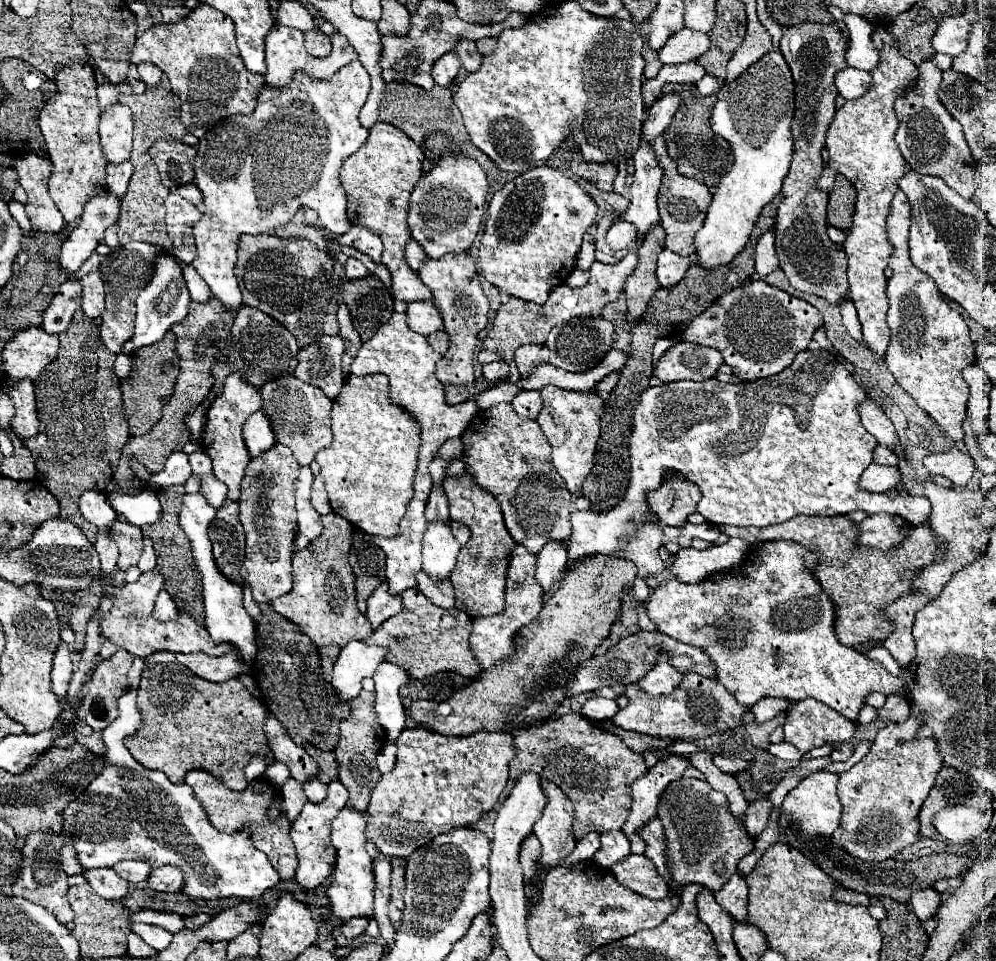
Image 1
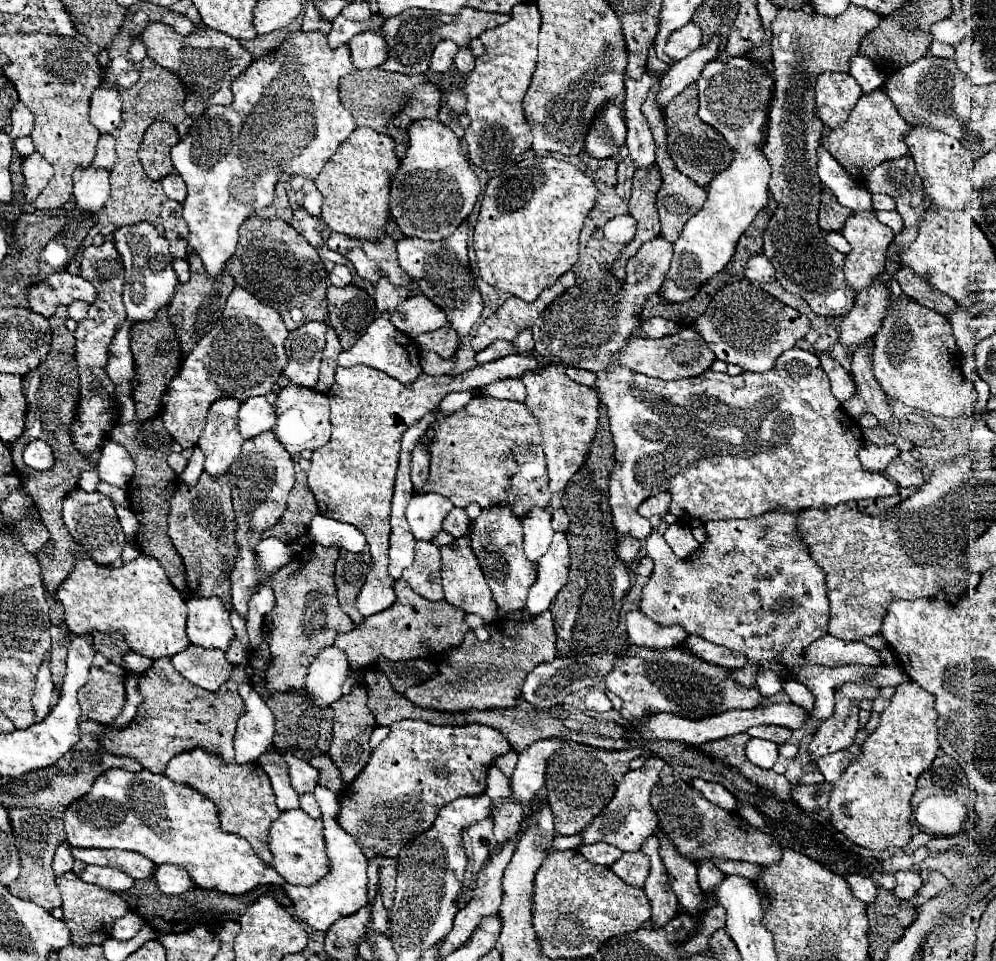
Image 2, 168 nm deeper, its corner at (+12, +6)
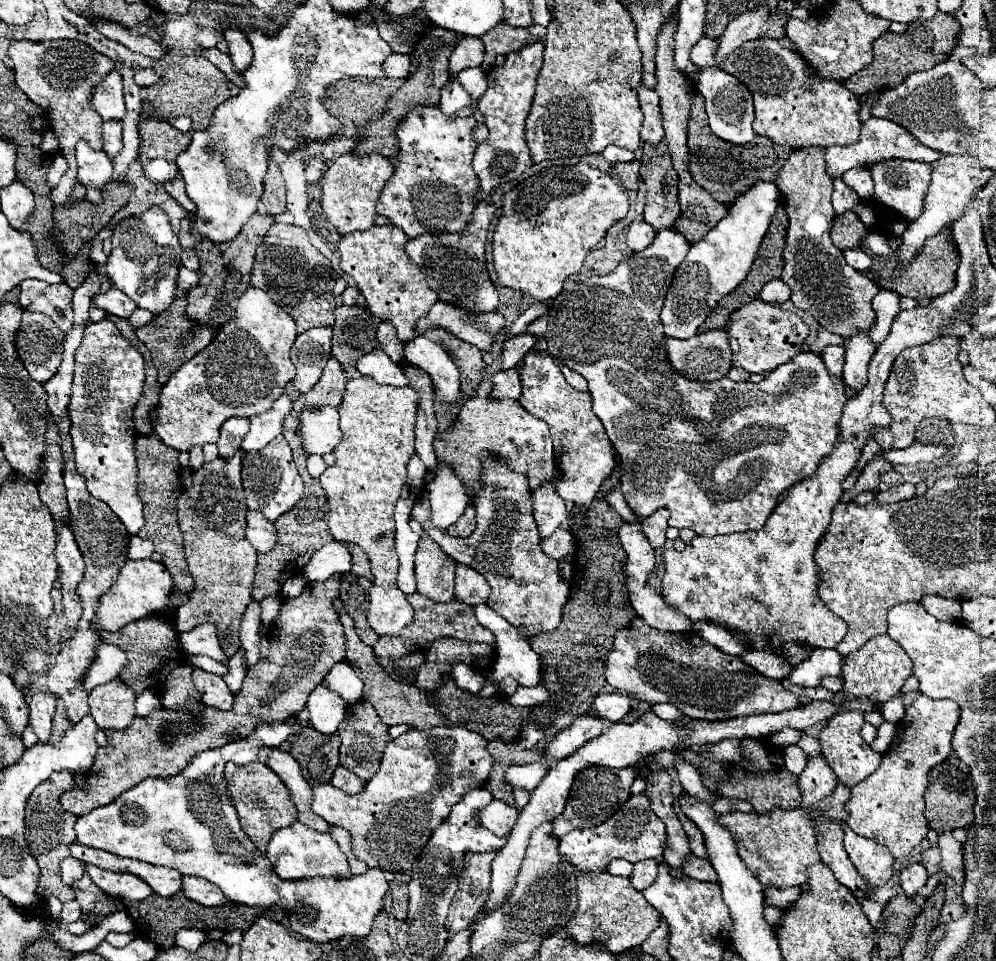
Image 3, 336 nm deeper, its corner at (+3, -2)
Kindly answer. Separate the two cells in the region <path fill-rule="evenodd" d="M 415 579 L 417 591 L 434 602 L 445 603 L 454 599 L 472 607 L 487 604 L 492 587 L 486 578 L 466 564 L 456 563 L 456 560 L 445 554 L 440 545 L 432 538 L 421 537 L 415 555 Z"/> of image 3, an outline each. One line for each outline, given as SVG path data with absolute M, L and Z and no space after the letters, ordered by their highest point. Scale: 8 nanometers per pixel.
M421 537L415 555L417 591L434 602L455 599L456 560L445 554L432 538Z
M455 564L455 599L472 607L487 604L492 587L486 578L466 564Z

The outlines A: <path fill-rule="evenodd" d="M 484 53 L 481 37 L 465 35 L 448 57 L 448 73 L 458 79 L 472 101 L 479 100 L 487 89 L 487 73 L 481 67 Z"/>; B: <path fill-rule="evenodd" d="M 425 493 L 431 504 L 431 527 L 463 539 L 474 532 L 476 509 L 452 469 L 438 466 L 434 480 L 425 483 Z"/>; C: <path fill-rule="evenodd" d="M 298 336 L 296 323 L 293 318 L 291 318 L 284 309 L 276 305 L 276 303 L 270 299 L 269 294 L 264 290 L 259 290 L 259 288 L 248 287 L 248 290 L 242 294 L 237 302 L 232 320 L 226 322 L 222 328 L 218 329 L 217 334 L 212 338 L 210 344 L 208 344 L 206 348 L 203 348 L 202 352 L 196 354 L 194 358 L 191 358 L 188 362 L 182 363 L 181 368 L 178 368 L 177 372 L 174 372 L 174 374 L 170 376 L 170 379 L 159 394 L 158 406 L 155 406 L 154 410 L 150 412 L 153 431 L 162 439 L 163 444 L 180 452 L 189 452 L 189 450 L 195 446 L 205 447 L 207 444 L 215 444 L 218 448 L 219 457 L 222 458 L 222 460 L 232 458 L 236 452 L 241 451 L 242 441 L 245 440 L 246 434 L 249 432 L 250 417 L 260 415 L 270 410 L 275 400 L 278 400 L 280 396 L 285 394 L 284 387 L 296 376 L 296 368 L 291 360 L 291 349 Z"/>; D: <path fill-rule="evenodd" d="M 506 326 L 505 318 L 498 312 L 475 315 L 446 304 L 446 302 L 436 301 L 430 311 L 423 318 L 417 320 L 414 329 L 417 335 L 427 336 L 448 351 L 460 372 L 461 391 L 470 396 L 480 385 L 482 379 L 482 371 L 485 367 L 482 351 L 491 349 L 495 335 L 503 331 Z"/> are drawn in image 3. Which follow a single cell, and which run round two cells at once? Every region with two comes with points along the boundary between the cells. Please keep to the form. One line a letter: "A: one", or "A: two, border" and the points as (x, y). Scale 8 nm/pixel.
A: two, border (480, 66), (466, 67), (454, 76)
B: two, border (471, 502), (459, 517), (447, 529)
C: two, border (248, 419), (244, 416), (229, 417), (219, 427), (218, 439), (215, 445)
D: two, border (425, 334), (429, 328), (443, 328), (461, 339), (472, 343), (481, 351)

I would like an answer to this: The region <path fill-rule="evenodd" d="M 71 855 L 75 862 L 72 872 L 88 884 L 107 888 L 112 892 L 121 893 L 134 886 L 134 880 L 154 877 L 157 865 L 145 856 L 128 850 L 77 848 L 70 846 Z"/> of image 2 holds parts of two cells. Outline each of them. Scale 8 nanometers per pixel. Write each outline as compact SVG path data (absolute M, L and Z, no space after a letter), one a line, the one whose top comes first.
M70 846L71 855L85 864L117 868L138 879L154 877L157 865L145 856L128 850L77 848Z
M75 859L72 872L88 884L95 884L116 893L125 892L134 886L134 878L117 868L85 864Z

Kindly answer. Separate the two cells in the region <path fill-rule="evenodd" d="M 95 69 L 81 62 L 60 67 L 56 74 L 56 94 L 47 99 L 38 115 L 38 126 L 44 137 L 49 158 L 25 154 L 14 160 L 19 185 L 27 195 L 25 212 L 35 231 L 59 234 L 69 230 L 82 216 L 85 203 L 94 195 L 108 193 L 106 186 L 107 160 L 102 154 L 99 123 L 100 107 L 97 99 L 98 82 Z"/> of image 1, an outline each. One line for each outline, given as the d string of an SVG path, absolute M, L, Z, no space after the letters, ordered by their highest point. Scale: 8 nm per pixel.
M81 62L60 67L56 74L56 94L47 99L38 115L38 126L44 137L52 164L52 174L48 178L48 192L52 202L63 214L68 226L82 216L85 203L94 195L108 193L106 186L107 160L102 154L99 123L100 107L97 99L98 82L95 69Z
M25 154L14 160L14 169L19 176L19 185L27 195L25 212L35 231L59 234L69 230L63 214L52 202L48 192L48 178L52 174L52 164L36 154Z

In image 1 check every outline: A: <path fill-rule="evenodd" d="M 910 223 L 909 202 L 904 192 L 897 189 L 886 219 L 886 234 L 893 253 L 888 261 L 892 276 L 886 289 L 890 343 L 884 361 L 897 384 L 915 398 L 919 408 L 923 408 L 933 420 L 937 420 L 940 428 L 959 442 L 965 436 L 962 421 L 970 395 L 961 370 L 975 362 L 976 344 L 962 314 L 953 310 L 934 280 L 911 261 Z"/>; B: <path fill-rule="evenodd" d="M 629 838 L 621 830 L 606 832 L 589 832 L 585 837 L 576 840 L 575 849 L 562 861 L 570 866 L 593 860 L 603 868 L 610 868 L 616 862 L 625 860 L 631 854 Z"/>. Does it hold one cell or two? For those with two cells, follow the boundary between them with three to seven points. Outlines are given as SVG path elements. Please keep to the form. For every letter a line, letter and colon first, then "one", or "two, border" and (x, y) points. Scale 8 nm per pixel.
A: one
B: two, border (600, 833), (599, 847), (593, 854), (592, 859)

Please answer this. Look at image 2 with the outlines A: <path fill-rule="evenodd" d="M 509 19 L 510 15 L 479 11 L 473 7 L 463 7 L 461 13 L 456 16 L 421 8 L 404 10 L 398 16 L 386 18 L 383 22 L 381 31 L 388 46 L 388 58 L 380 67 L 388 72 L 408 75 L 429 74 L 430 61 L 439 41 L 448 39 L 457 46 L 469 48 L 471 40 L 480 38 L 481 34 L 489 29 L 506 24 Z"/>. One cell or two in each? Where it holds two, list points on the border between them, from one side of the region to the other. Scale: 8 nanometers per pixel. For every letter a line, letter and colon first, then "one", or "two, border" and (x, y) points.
A: one

